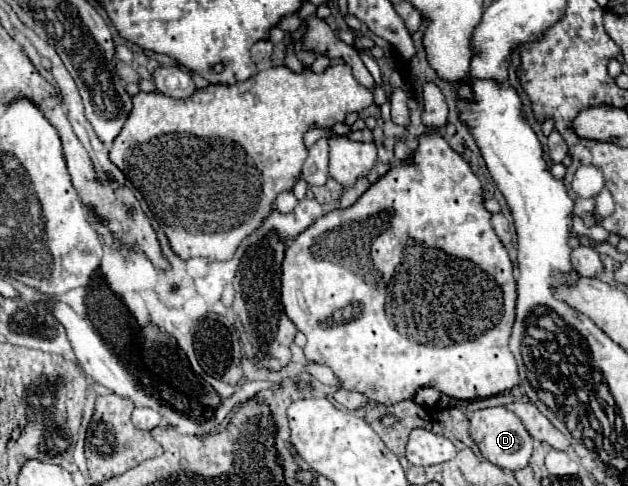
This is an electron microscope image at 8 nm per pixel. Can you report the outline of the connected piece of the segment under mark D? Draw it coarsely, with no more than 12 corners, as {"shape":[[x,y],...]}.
{"shape":[[507,408],[471,414],[481,454],[505,470],[527,468],[533,438]]}

